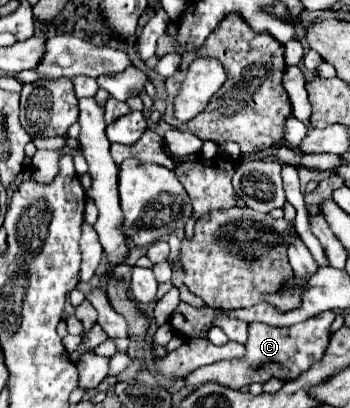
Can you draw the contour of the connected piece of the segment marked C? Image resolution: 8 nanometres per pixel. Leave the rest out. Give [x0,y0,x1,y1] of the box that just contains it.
[184,311,334,389]

